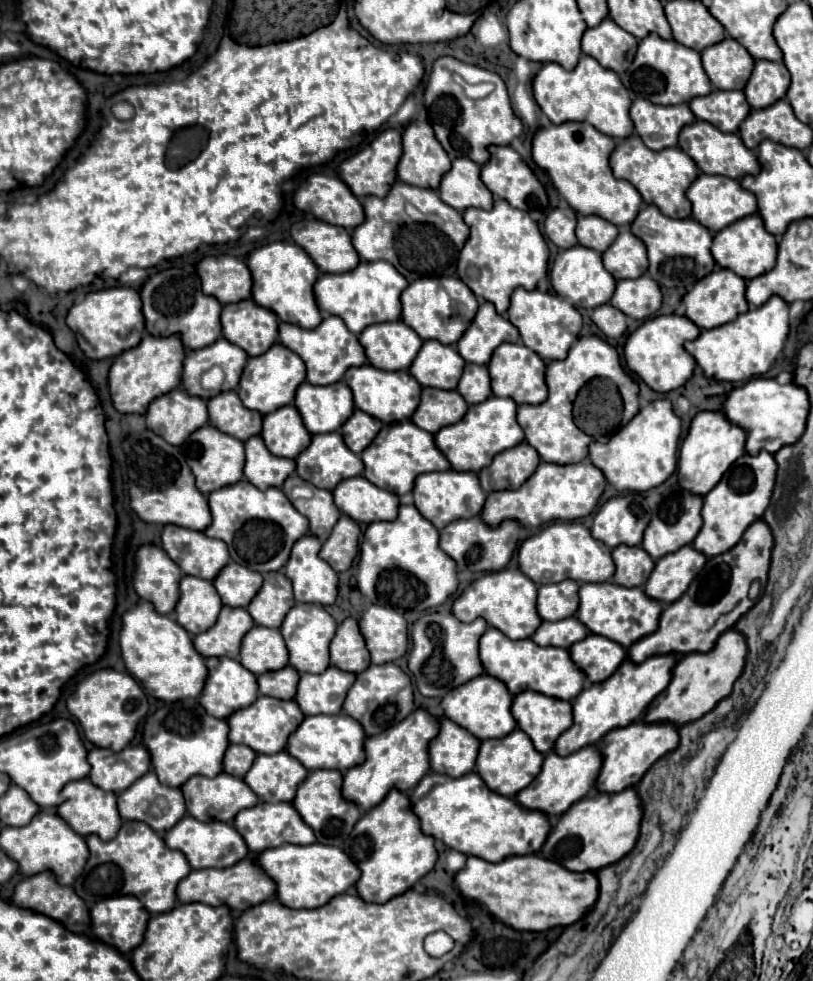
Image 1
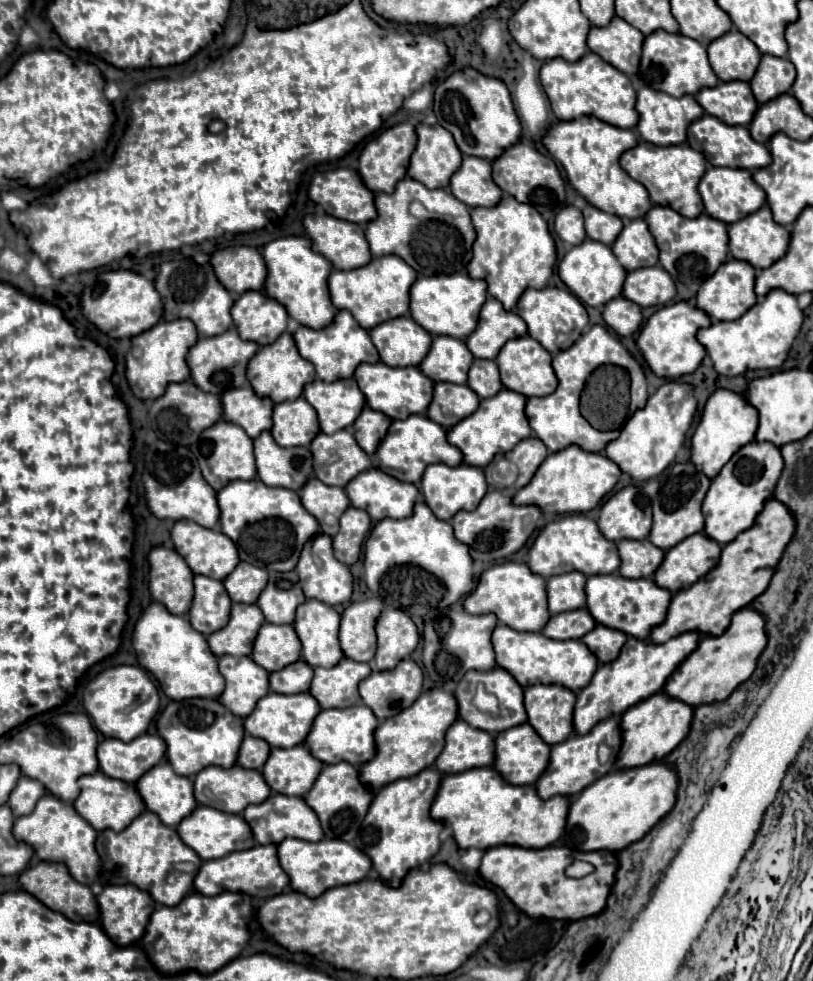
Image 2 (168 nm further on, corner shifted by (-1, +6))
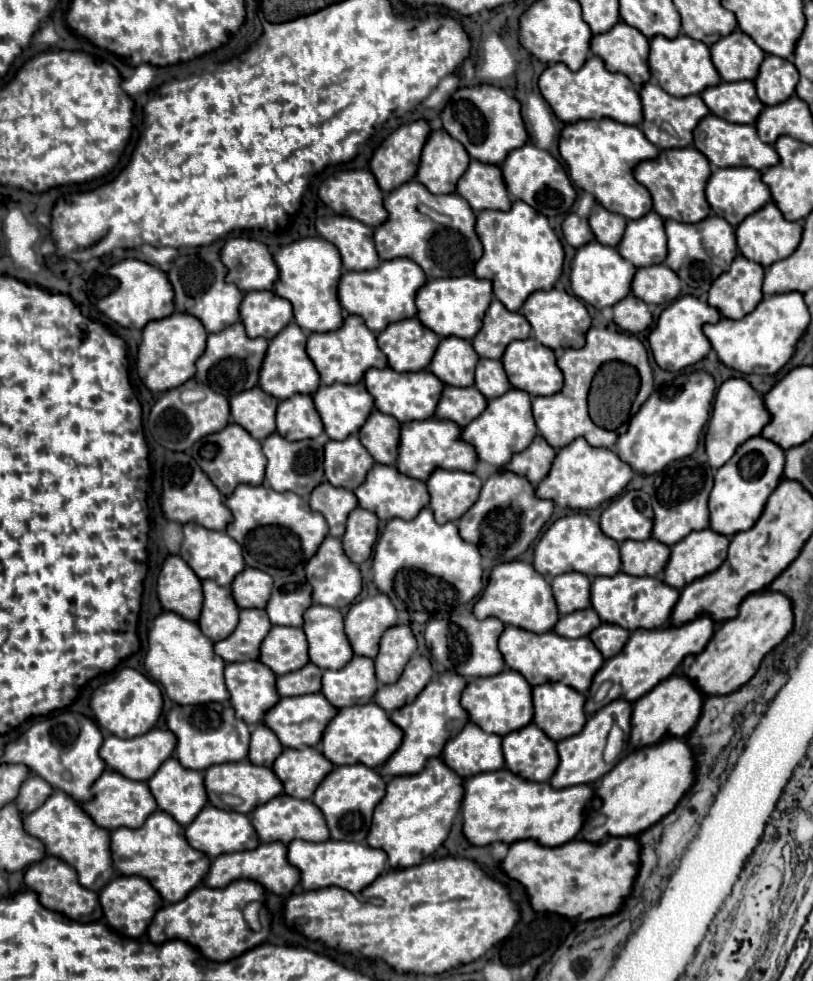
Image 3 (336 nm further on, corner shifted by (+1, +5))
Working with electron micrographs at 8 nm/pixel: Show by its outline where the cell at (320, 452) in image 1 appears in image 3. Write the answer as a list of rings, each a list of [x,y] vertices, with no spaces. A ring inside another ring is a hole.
[[[350,435],[342,441],[328,441],[324,445],[324,477],[334,487],[354,491],[372,469],[374,459],[362,447],[358,435]]]

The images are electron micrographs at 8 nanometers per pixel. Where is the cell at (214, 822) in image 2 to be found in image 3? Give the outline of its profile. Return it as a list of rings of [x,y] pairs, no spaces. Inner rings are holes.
[[[206,805],[198,815],[196,819],[186,827],[186,839],[188,843],[206,853],[208,857],[218,857],[218,855],[224,855],[224,853],[234,853],[234,851],[248,851],[248,849],[256,849],[258,847],[258,837],[256,837],[256,831],[252,829],[252,823],[248,819],[248,815],[242,815],[242,813],[228,813],[228,811],[222,811],[222,809],[216,809],[212,805]]]

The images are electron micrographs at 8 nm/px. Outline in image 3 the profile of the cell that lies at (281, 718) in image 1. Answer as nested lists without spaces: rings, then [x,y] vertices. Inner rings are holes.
[[[320,693],[300,695],[300,697],[282,697],[274,707],[266,711],[264,725],[276,733],[278,741],[284,747],[302,749],[302,747],[314,747],[320,743],[322,731],[334,715],[336,715],[336,709],[332,709],[332,705],[328,705],[328,701],[320,697]]]

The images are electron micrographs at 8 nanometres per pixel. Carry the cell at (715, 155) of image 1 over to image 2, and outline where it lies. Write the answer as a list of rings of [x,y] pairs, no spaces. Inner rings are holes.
[[[704,114],[700,120],[692,122],[692,126],[688,128],[688,144],[694,150],[702,152],[704,158],[712,166],[756,170],[756,168],[764,168],[766,164],[770,164],[768,148],[764,144],[752,140],[752,136],[750,136],[746,126],[728,126],[722,120],[718,120],[716,116],[710,116],[710,114]]]

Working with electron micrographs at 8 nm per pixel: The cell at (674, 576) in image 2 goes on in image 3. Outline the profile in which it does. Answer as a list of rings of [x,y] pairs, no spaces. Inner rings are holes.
[[[712,529],[692,531],[672,547],[662,581],[680,591],[706,573],[716,571],[728,553],[728,543],[728,537],[714,533]]]

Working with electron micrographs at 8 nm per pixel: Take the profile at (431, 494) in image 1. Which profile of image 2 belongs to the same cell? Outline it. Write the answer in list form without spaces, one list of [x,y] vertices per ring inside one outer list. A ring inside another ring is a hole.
[[[430,464],[422,476],[420,492],[436,518],[450,520],[456,512],[474,510],[480,504],[480,500],[486,494],[484,470],[478,466],[468,466],[468,464],[460,464],[454,468],[446,466],[446,464]]]

